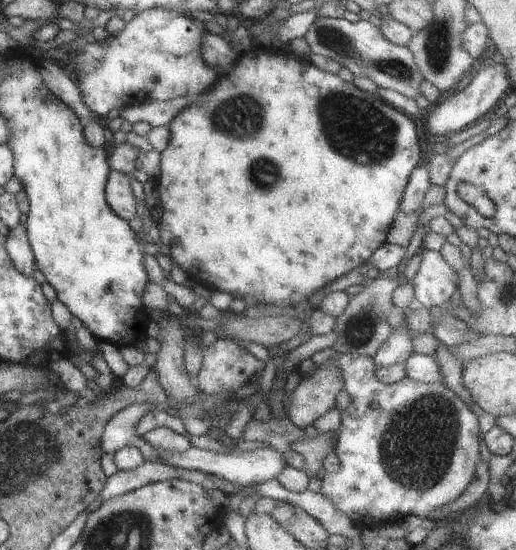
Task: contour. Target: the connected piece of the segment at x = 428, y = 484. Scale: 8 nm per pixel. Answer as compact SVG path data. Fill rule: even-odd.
M333 348L316 351L311 357L315 366L335 362L342 379L342 389L350 401L340 410L340 422L333 453L339 460L337 471L320 479L319 493L344 513L359 529L399 523L406 515L429 519L429 513L463 493L473 479L473 471L482 455L484 434L479 431L477 416L459 396L441 382L418 382L403 376L392 384L381 383L375 376L372 358L340 354Z

